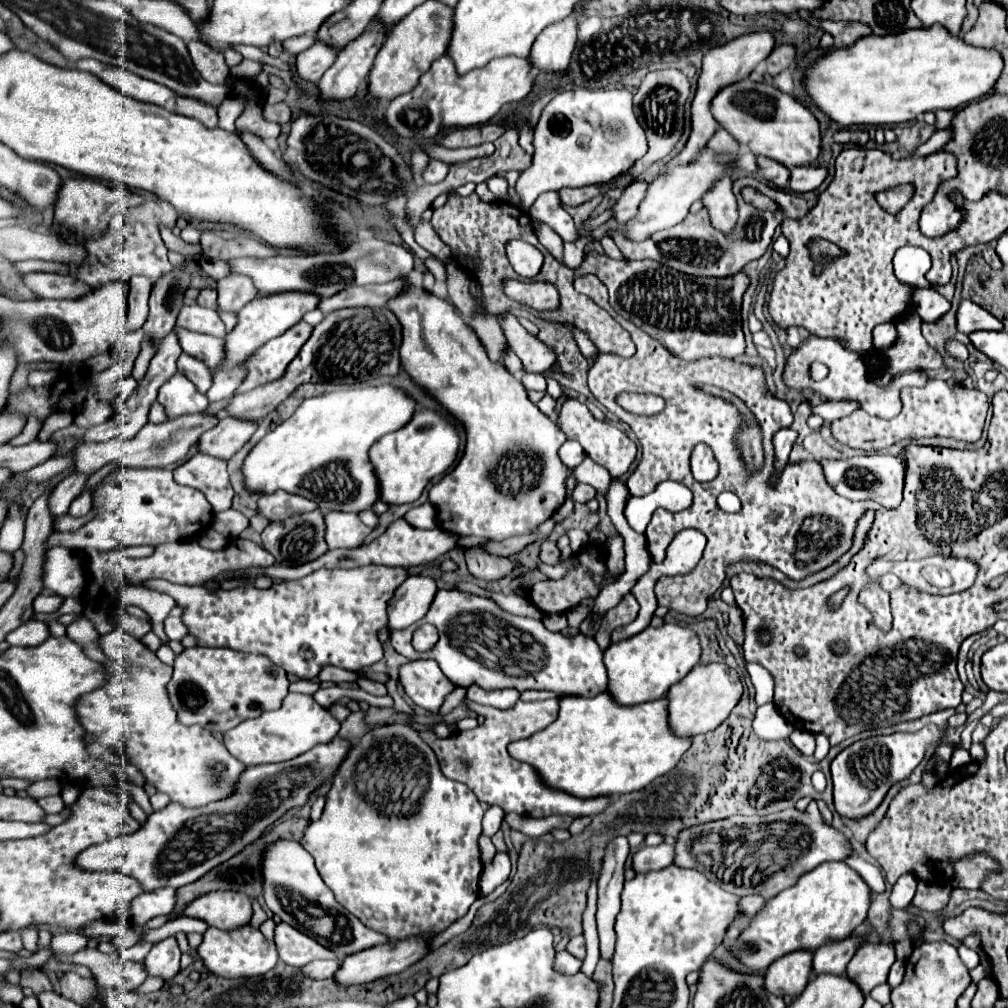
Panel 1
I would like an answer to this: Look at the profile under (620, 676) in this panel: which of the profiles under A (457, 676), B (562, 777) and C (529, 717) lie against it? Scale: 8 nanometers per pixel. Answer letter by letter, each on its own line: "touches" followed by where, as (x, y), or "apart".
A: touches (606, 670)
B: touches (633, 704)
C: apart

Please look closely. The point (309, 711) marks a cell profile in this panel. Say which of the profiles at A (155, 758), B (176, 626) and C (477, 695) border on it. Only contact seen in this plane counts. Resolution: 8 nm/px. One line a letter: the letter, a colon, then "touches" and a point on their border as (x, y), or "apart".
A: touches (232, 755)
B: apart
C: apart

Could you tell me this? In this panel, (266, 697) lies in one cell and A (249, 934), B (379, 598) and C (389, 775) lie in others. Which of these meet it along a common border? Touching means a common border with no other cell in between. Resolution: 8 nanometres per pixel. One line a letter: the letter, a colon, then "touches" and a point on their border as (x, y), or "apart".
A: apart
B: touches (249, 652)
C: apart

